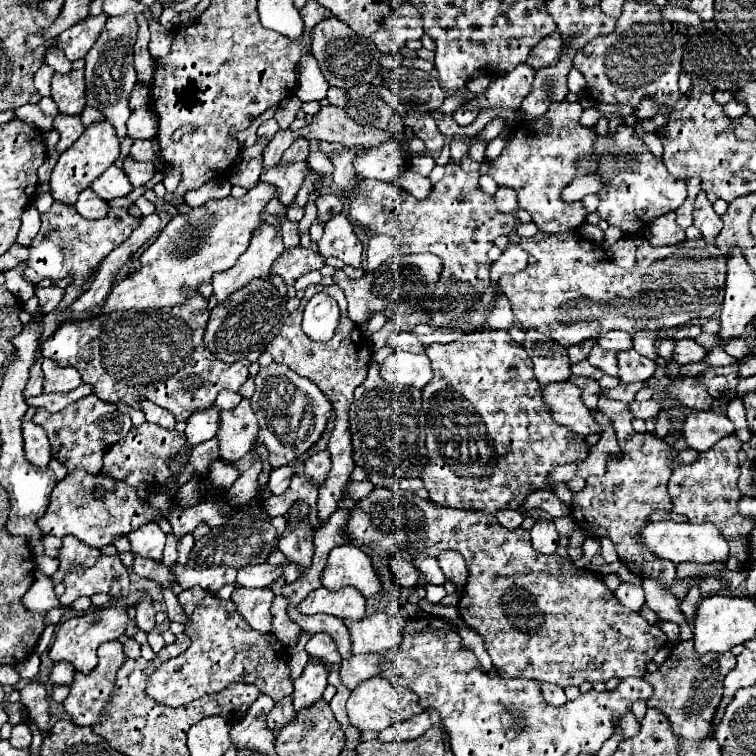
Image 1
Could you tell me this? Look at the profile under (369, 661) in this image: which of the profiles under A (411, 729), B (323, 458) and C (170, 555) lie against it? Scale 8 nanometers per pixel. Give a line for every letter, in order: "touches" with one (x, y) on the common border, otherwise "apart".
A: apart
B: apart
C: apart

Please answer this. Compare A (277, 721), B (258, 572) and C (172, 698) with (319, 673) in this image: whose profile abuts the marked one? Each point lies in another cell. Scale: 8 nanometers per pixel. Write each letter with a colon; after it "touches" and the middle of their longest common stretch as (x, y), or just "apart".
A: touches (292, 704)
B: apart
C: touches (293, 687)

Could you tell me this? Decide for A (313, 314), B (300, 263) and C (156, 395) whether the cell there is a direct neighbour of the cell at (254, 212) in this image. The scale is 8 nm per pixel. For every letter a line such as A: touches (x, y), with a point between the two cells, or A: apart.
A: apart
B: apart
C: touches (150, 308)

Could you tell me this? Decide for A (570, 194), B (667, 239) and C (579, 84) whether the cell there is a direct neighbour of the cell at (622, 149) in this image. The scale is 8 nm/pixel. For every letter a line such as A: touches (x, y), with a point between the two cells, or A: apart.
A: touches (600, 182)
B: touches (658, 217)
C: apart

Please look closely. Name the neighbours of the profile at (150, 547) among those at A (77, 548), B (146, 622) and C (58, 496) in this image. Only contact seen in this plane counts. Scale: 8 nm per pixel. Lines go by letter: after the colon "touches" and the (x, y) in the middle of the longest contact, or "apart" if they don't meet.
A: apart
B: apart
C: touches (141, 525)

